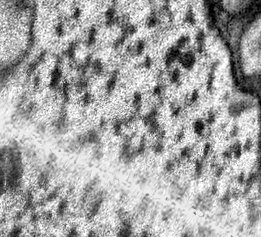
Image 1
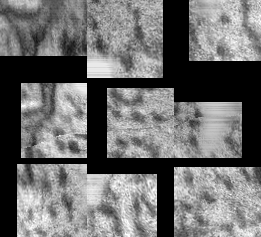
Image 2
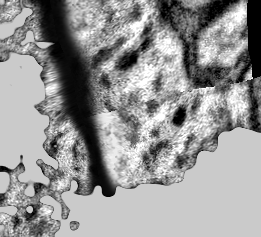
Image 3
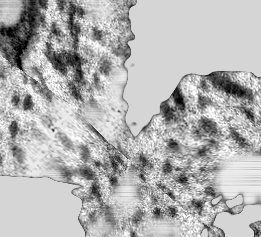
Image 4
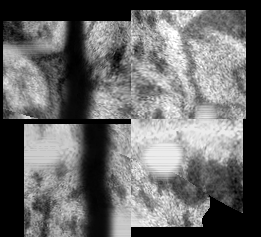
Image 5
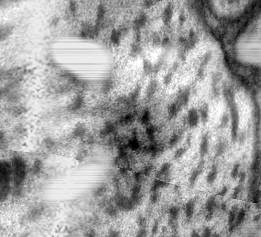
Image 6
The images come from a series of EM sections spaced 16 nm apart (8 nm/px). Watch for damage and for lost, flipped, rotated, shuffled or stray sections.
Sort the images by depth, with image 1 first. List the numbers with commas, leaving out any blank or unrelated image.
1, 3, 5, 4, 2, 6

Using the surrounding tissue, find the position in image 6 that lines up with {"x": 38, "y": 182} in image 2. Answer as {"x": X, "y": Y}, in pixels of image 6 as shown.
{"x": 227, "y": 142}

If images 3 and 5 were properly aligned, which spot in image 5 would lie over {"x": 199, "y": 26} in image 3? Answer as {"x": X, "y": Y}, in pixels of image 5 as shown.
{"x": 46, "y": 67}

